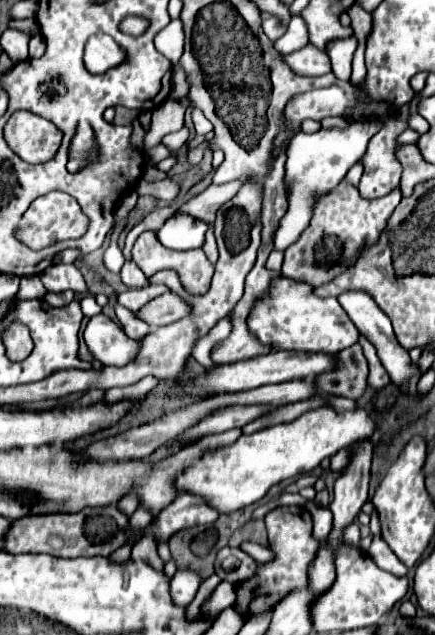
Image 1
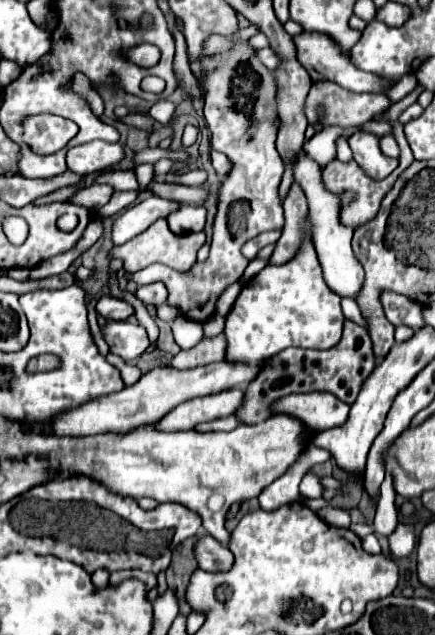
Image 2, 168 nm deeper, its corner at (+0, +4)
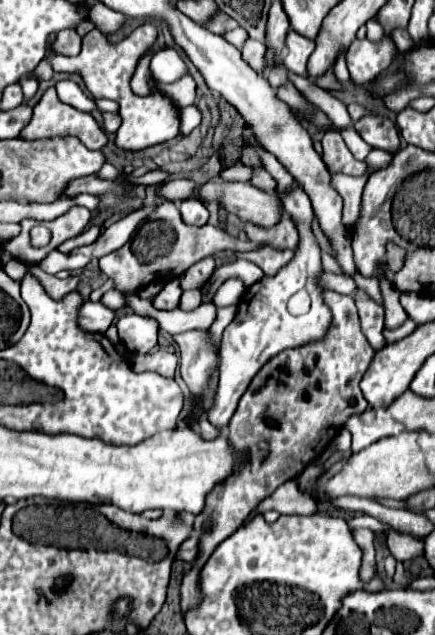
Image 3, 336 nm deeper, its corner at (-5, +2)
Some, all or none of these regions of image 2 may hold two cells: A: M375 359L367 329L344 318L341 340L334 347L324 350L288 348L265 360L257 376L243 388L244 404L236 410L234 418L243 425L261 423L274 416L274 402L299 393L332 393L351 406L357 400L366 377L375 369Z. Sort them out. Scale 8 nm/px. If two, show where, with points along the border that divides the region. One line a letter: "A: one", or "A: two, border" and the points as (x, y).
A: one

